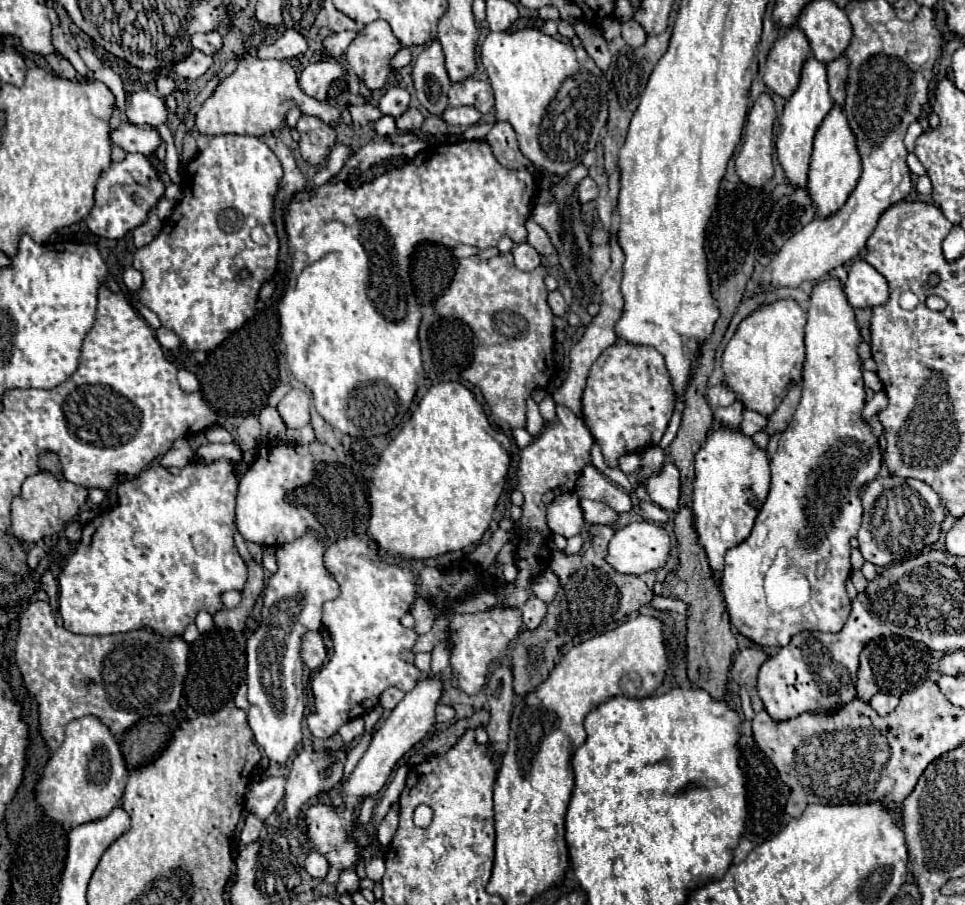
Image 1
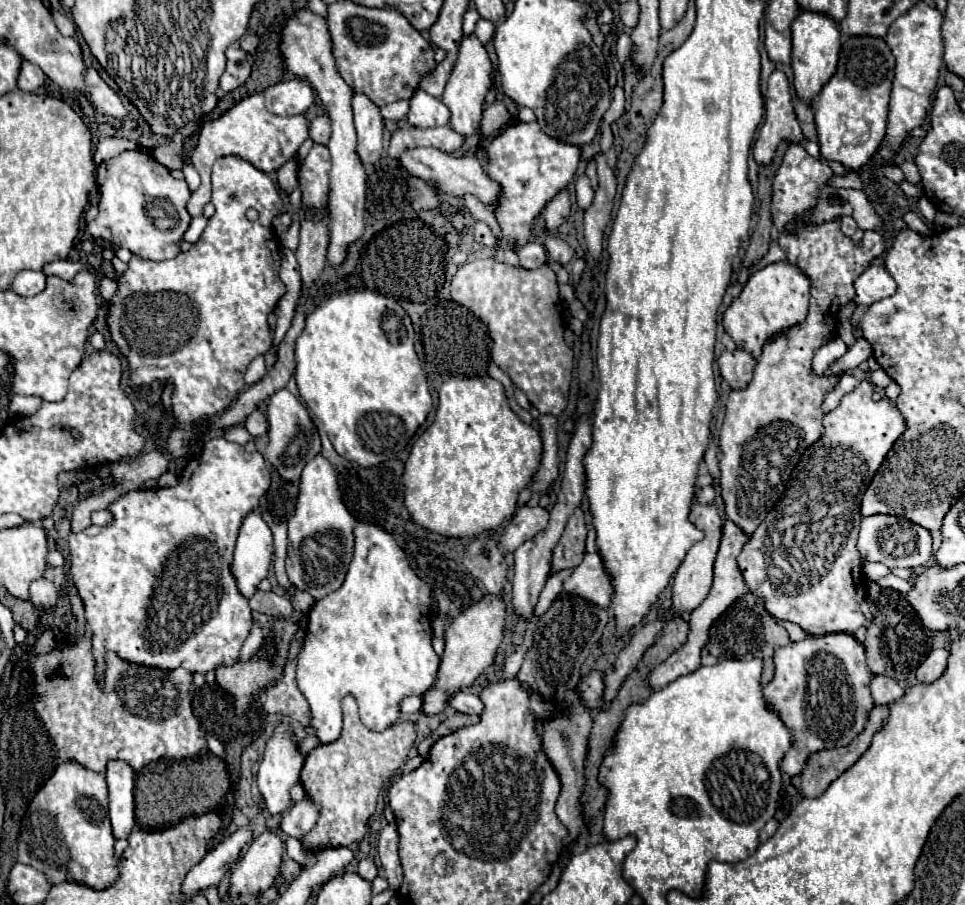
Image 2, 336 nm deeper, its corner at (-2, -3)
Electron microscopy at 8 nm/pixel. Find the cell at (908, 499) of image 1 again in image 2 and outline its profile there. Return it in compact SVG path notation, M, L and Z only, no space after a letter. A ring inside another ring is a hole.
M871 515L861 521L861 533L857 549L865 561L877 561L887 567L909 567L917 569L933 557L933 537L921 525L907 521L907 517L895 515Z

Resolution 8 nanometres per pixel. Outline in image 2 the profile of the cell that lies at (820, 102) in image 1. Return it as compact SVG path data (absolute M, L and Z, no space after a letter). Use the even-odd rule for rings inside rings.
M799 11L797 19L791 25L793 31L793 55L791 55L791 67L795 75L795 93L797 97L811 105L811 101L819 95L819 89L835 75L837 61L839 61L839 49L841 49L841 35L837 29L837 23L821 13L809 13Z

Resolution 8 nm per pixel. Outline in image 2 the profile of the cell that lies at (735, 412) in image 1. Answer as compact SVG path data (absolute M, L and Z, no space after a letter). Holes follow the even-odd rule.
M839 337L831 339L827 345L823 345L823 347L815 353L813 363L811 363L811 371L821 375L821 373L823 373L835 359L839 359L845 351L847 351L847 345L845 345Z

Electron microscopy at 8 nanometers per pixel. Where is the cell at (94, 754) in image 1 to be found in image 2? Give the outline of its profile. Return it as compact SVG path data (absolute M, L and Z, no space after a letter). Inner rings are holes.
M77 761L57 765L55 773L47 779L47 785L43 785L43 789L39 789L39 793L33 797L27 815L23 817L23 827L17 843L17 861L43 871L53 885L61 881L81 881L89 887L105 889L119 875L119 859L113 855L115 839L107 815L107 781L103 773L95 773Z

